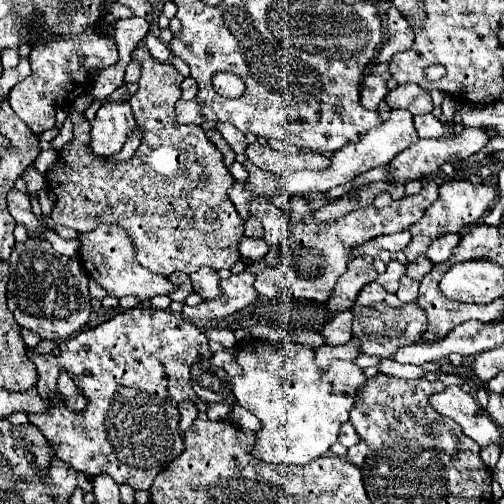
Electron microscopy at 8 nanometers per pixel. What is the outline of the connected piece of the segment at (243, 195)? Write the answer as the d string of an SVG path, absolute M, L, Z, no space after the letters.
M235 182L235 184L229 188L229 200L233 202L237 214L239 214L243 220L249 218L249 206L247 206L247 202L251 200L251 196L253 196L253 194L245 190L245 184L243 184L243 182Z

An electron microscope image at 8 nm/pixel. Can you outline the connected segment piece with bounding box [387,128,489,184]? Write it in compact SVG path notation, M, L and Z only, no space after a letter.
M463 128L463 132L447 138L437 138L437 140L419 140L413 146L405 148L405 152L399 152L393 162L389 164L389 180L387 184L407 184L411 180L421 180L421 178L431 178L445 162L463 162L471 154L477 154L485 144L489 142L487 132L481 128Z

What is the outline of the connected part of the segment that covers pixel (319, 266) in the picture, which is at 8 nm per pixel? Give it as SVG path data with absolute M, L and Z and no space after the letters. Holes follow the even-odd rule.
M433 180L425 182L421 192L415 196L405 196L403 200L393 200L389 208L377 210L375 206L357 208L355 212L333 220L333 224L319 224L311 218L311 208L305 200L291 200L291 216L289 216L289 236L281 240L277 260L297 260L289 266L275 266L271 270L263 270L255 278L255 288L261 296L279 298L279 300L307 300L307 302L327 302L337 278L347 270L349 252L381 234L403 232L411 224L415 224L425 210L437 200L437 184ZM317 232L317 236L313 236ZM303 260L309 260L303 262Z

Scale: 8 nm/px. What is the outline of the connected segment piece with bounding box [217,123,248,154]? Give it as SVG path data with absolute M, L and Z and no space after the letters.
M229 123L217 124L217 128L219 128L219 132L222 132L221 134L224 139L236 154L245 153L248 142L245 135L240 130L235 128L235 126L231 126Z

